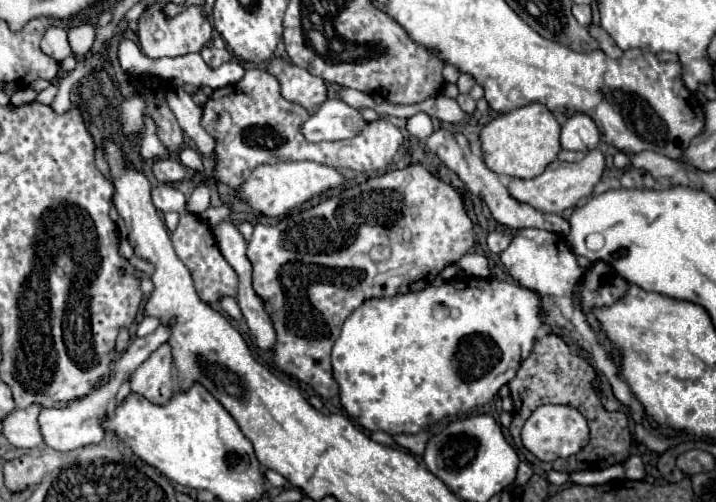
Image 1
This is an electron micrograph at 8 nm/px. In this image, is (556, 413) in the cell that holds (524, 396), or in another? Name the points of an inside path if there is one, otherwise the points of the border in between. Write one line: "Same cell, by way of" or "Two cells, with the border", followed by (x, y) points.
Two cells, with the border (521, 439), (521, 432), (525, 422), (539, 406), (544, 406), (545, 404), (564, 404), (577, 408)

